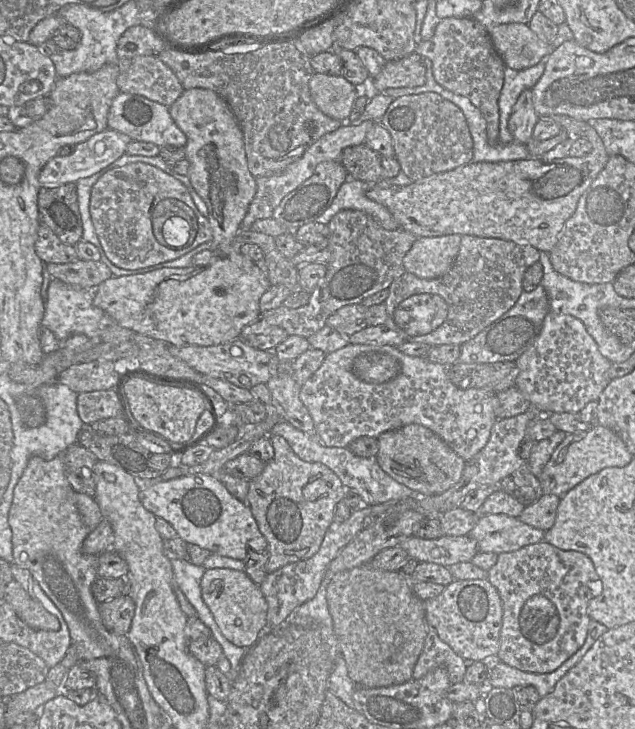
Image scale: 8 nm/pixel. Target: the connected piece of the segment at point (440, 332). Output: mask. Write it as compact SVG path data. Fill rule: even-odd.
M463 235L459 253L445 275L434 279L422 279L405 272L392 282L385 300L387 320L384 324L388 329L396 331L404 341L424 343L432 347L443 344L462 345L515 305L524 291L524 274L531 265L539 261L539 255L540 251L529 244Z

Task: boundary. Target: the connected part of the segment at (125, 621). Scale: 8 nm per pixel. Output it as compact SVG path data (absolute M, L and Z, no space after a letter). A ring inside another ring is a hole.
M119 595L100 603L99 612L108 630L127 635L135 614L135 603L131 596Z

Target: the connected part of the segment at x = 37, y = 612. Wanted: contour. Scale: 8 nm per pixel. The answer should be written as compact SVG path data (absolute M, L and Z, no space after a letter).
M12 580L6 585L3 600L29 627L36 630L59 630L59 620L49 613L40 602L33 599L16 581Z

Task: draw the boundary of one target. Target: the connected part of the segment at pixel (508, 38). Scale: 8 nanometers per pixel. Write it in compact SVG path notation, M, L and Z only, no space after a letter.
M506 23L488 29L492 44L506 67L513 70L530 68L551 53L550 43L522 23Z

